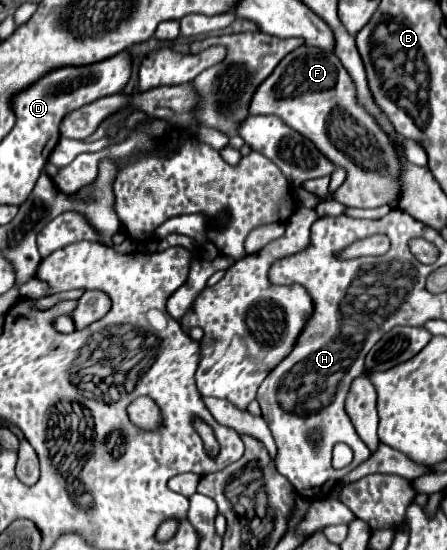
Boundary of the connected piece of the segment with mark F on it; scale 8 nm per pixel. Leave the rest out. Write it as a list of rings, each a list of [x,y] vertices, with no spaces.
[[[306,44],[292,50],[256,90],[250,114],[282,118],[292,130],[310,138],[336,166],[346,168],[346,182],[330,198],[350,208],[376,208],[398,200],[396,178],[400,162],[392,150],[392,142],[374,118],[356,104],[354,84],[334,52]]]

